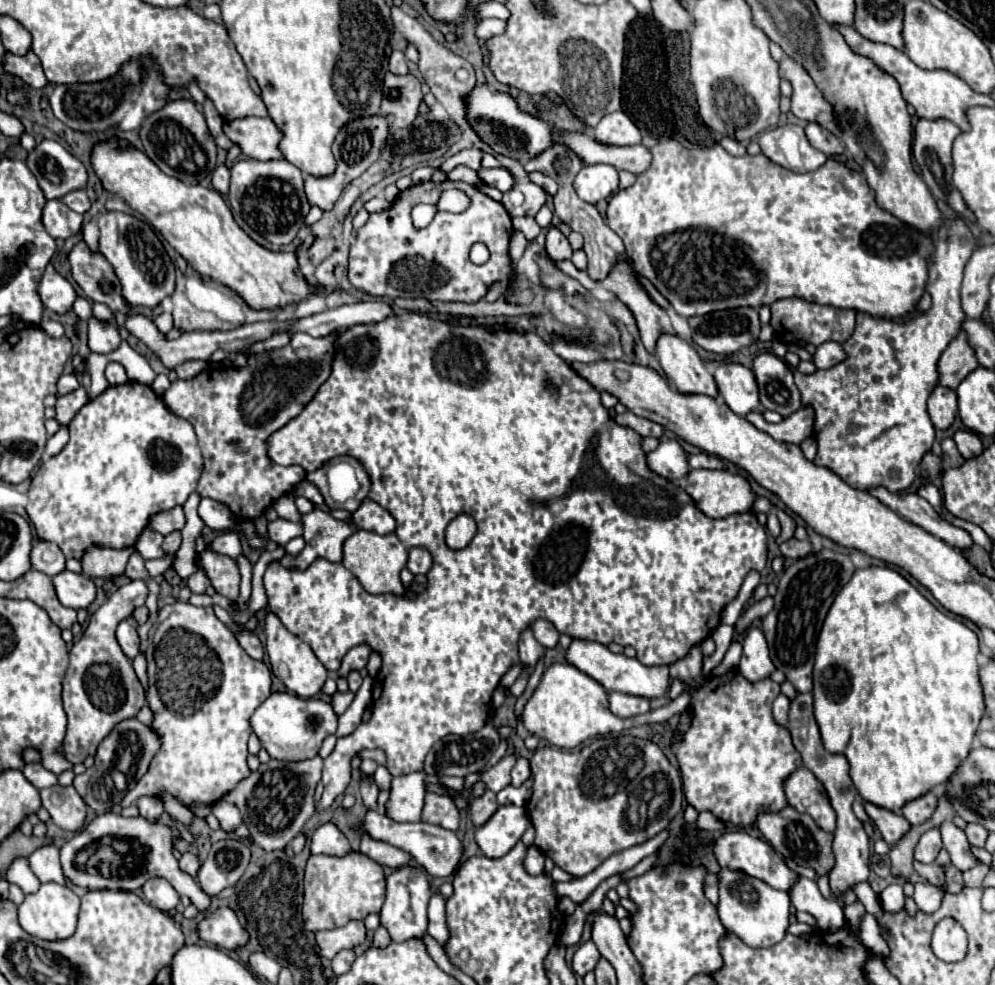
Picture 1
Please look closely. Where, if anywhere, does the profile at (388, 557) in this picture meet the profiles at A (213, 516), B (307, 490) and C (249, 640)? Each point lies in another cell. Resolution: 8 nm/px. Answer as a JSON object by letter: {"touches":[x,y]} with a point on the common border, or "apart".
{"A":"apart","B":"apart","C":"apart"}

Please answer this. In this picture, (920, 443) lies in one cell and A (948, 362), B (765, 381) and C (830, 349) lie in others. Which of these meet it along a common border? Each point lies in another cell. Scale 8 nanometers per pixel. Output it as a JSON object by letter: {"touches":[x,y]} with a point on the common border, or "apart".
{"A":{"touches":[942,353]},"B":{"touches":[797,388]},"C":{"touches":[839,362]}}

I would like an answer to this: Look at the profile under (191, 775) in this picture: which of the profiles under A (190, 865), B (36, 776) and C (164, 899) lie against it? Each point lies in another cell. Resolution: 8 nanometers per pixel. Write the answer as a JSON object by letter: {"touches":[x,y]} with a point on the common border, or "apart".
{"A":"apart","B":"apart","C":"apart"}

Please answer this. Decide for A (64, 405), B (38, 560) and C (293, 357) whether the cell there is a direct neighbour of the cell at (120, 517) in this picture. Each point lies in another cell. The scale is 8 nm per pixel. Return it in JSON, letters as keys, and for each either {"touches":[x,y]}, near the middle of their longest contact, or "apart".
{"A":{"touches":[77,413]},"B":{"touches":[57,546]},"C":{"touches":[195,435]}}

